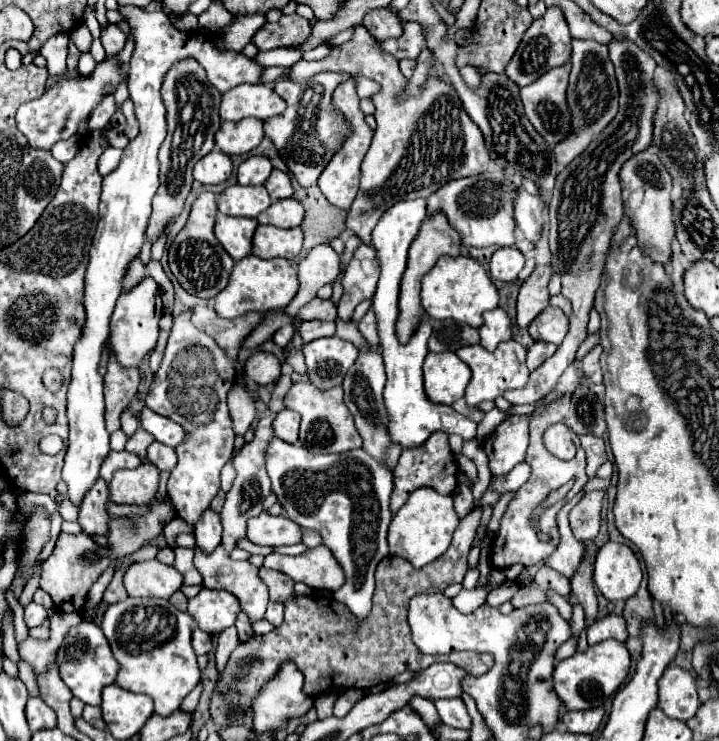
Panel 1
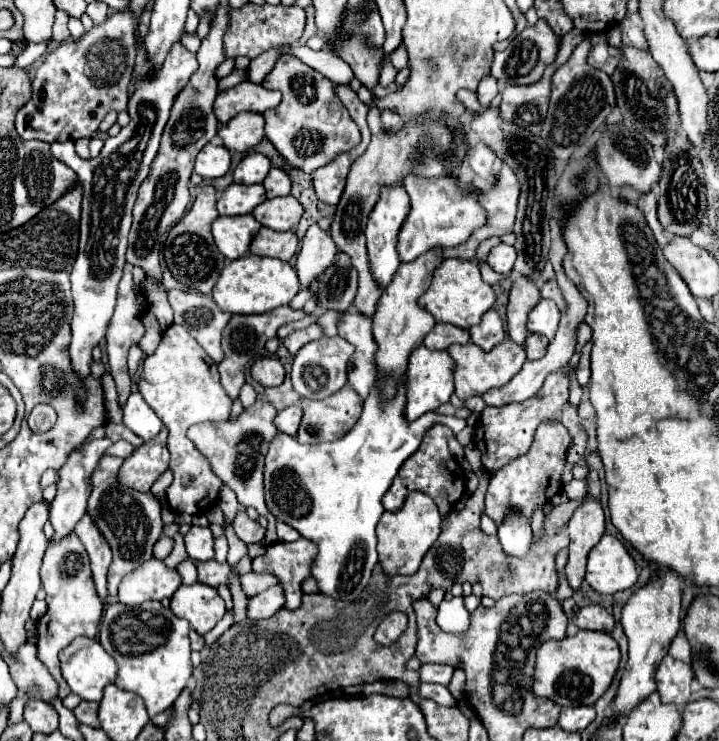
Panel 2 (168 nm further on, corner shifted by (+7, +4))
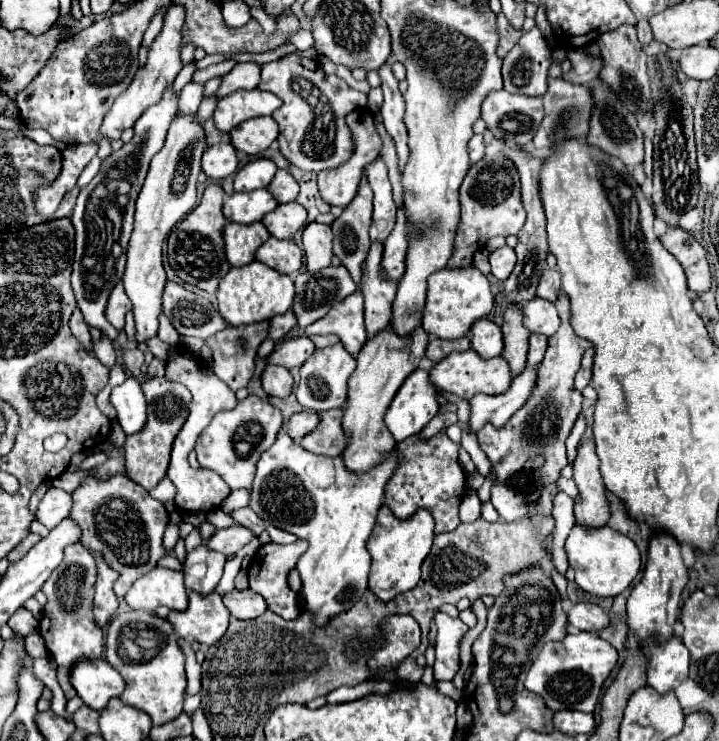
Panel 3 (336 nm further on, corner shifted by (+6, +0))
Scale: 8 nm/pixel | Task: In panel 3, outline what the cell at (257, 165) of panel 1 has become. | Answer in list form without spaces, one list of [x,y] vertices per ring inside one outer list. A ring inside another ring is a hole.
[[[266,158],[252,160],[244,168],[238,170],[238,174],[234,178],[234,190],[236,192],[252,192],[258,188],[266,188],[272,182],[276,170],[278,168],[272,160],[266,160]]]

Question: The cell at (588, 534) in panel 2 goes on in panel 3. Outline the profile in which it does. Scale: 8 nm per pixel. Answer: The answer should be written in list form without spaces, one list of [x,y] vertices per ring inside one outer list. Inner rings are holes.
[[[592,438],[580,444],[572,470],[580,490],[574,506],[576,522],[584,526],[604,526],[610,518],[610,504],[606,498],[606,488],[600,476],[596,446]]]

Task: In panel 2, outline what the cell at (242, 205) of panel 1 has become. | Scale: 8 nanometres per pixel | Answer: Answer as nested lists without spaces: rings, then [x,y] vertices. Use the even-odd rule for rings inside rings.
[[[231,184],[217,200],[217,212],[227,216],[251,214],[255,206],[265,200],[265,188],[261,184]]]

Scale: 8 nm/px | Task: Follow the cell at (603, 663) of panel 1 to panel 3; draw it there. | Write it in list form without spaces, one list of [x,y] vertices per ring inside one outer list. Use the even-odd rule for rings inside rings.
[[[568,634],[560,642],[546,642],[526,676],[526,688],[544,698],[552,710],[594,712],[600,688],[618,662],[618,652],[596,634]]]

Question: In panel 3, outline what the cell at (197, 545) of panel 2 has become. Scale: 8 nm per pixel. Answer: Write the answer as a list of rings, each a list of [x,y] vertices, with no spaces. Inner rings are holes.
[[[198,546],[192,550],[184,562],[184,580],[186,580],[186,590],[196,592],[196,594],[212,594],[222,578],[222,568],[224,568],[226,558],[208,546]]]

